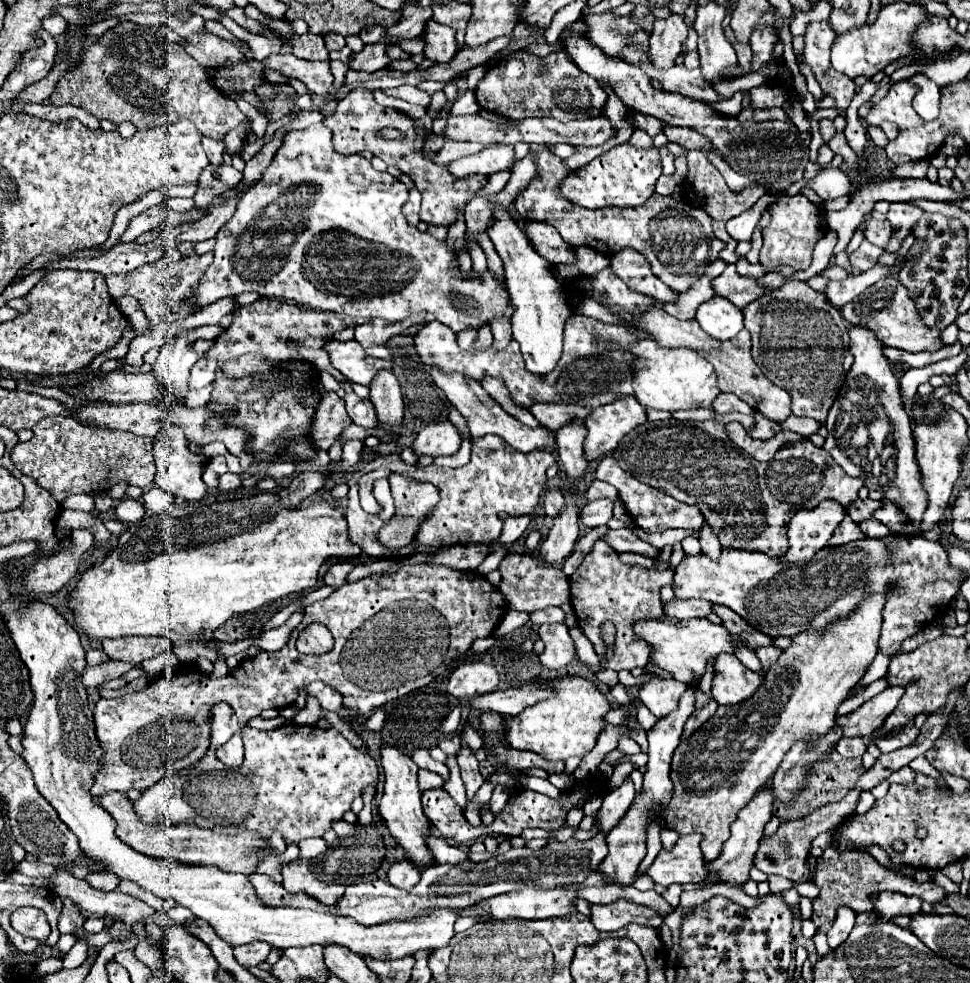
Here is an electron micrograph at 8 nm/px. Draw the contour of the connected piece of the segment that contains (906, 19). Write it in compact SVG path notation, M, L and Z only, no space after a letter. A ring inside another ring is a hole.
M889 3L881 7L879 17L873 25L863 25L861 29L853 29L853 33L845 33L835 39L831 49L831 63L833 67L839 67L839 71L845 73L849 79L855 79L859 75L871 79L889 63L905 59L915 51L913 33L927 21L929 13L919 3Z

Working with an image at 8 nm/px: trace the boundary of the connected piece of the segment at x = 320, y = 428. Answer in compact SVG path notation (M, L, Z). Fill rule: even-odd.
M323 393L323 401L313 419L313 439L319 449L329 449L337 437L351 425L351 417L345 413L345 403L337 393Z

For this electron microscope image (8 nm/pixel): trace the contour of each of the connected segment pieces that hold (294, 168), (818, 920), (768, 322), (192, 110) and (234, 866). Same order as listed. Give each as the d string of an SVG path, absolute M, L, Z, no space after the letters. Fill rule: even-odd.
M317 123L317 125L309 125L301 131L287 131L287 135L283 137L283 143L279 147L279 151L275 153L271 165L267 167L267 171L263 173L263 177L251 187L247 189L245 193L239 195L237 199L237 209L233 213L233 219L229 223L225 223L217 237L215 237L215 259L213 263L205 269L205 273L201 275L201 281L199 281L199 287L195 291L195 295L191 297L191 303L195 309L201 309L205 305L211 305L223 297L235 297L235 295L241 295L241 293L249 293L249 291L255 291L263 297L281 297L281 299L287 299L287 301L293 301L293 303L301 303L301 305L309 305L309 307L317 307L317 309L323 309L323 311L333 311L333 313L339 313L339 315L349 315L349 317L367 317L367 319L373 319L373 317L381 317L381 319L387 319L387 321L401 321L405 319L407 315L413 315L421 309L425 309L427 313L435 313L437 321L445 323L447 327L451 327L455 333L467 329L467 327L481 327L483 323L489 323L493 317L497 315L507 315L511 317L513 315L513 305L509 301L509 295L507 291L495 281L495 277L487 271L485 275L473 275L471 281L463 281L459 277L459 269L451 267L451 259L453 259L453 251L449 251L445 247L443 241L437 241L433 239L429 233L421 233L417 227L411 227L407 223L407 219L403 217L401 213L401 207L403 207L403 199L409 197L409 191L407 187L391 177L387 171L375 171L369 163L369 159L365 159L363 155L339 155L333 151L333 145L331 145L331 133L329 129L323 125L323 123ZM273 205L281 211L281 215L275 215L275 217L265 217L265 209Z
M833 843L819 857L815 871L811 873L811 881L819 887L819 897L813 899L813 917L811 917L817 927L825 921L833 921L839 907L849 907L855 913L871 911L873 905L869 903L869 895L877 893L877 891L897 891L897 893L903 893L903 895L915 895L921 901L929 901L929 903L941 901L947 895L933 881L919 883L913 877L905 877L901 873L885 869L867 851L853 849L853 847L851 849L839 849Z
M789 281L775 291L775 299L761 297L759 301L749 303L743 309L745 329L753 339L753 359L761 367L761 371L781 389L789 391L793 397L793 415L811 417L819 423L825 423L827 413L843 385L845 373L851 369L853 355L849 353L849 323L841 315L837 307L833 307L825 293L811 289L803 281Z
M121 23L115 31L103 35L103 39L89 47L83 63L69 71L55 87L53 95L49 97L53 105L75 105L87 109L97 119L109 119L113 123L131 121L137 129L157 127L175 121L177 117L187 117L189 121L195 121L197 129L205 137L223 139L233 127L237 127L245 115L239 111L235 101L229 101L227 97L221 97L213 85L209 85L209 69L203 67L195 57L191 57L181 47L183 37L175 35L167 27L143 27L137 23Z
M107 793L103 797L97 797L97 803L111 813L111 817L117 821L115 835L133 847L135 851L167 861L185 861L193 865L217 865L219 869L225 869L229 873L255 873L257 865L269 857L275 855L273 847L269 847L269 839L261 837L253 831L243 831L239 835L217 835L211 829L199 829L199 827L173 827L173 825L143 825L139 817L133 811L133 803L127 799L127 795L121 793Z

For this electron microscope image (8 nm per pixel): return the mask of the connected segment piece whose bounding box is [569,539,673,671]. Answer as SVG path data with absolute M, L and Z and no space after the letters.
M603 539L595 543L591 553L585 555L581 567L569 577L571 583L571 605L575 609L575 615L579 619L579 627L583 633L589 637L593 643L595 651L599 657L605 655L609 649L603 641L601 627L605 621L611 621L615 625L615 643L613 643L613 657L609 661L603 661L603 667L607 669L633 669L639 665L645 665L649 661L649 655L653 647L635 635L633 625L637 621L645 619L659 619L663 617L663 601L659 597L661 587L671 585L673 581L673 571L653 571L653 569L643 569L643 567L631 567L619 561L617 555L613 555L611 545L607 545Z

